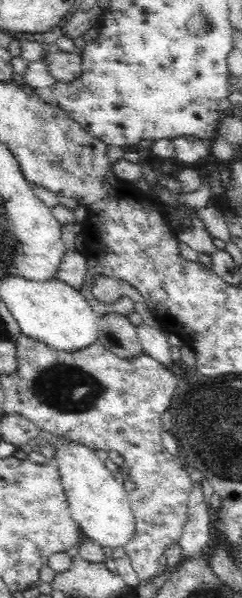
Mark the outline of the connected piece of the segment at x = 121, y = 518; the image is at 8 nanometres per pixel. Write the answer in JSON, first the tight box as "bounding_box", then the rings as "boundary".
{"bounding_box":[55,443,136,555],"boundary":[[[56,443],[55,460],[60,470],[61,483],[68,497],[72,518],[80,527],[83,538],[94,541],[107,554],[115,555],[136,534],[136,521],[125,487],[118,483],[92,449],[78,443]]]}

